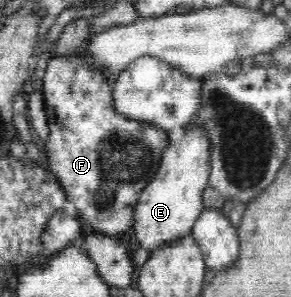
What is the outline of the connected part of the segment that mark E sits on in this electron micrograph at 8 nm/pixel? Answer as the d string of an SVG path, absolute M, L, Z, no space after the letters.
M187 125L171 137L170 146L150 183L140 192L133 216L134 233L148 251L158 251L190 235L203 206L202 193L209 185L209 142L205 133Z

